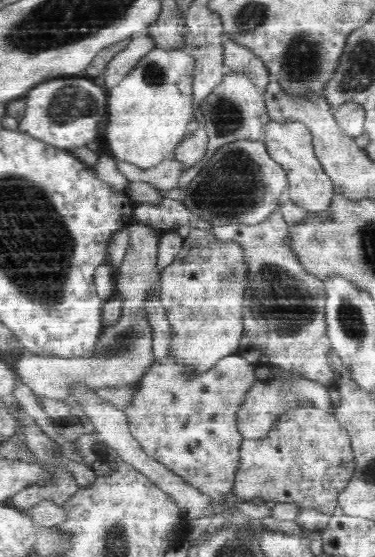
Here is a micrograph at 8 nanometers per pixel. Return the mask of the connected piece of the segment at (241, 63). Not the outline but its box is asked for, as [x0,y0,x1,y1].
[224,39,273,93]

